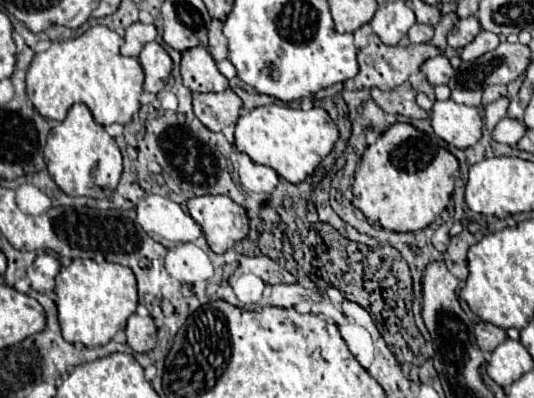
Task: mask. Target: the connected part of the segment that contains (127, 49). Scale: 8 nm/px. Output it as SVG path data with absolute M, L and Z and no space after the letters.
M132 23L126 29L124 35L124 45L120 47L122 55L130 55L130 57L138 57L138 53L142 51L142 47L150 41L156 39L156 27L154 25L144 25L144 23Z

